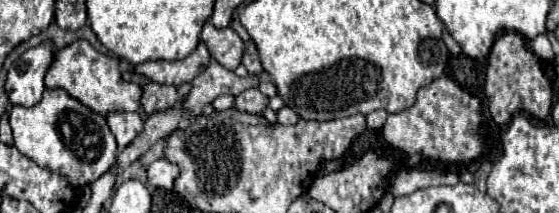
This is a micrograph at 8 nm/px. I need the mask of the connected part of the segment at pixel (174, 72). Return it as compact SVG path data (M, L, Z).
M201 42L187 58L183 60L157 60L157 62L143 62L139 66L133 66L133 70L137 74L147 76L149 80L157 82L157 84L173 84L179 86L183 82L191 82L197 76L197 70L201 70L201 66L205 66L205 62L211 60L209 50L205 48L205 44Z

